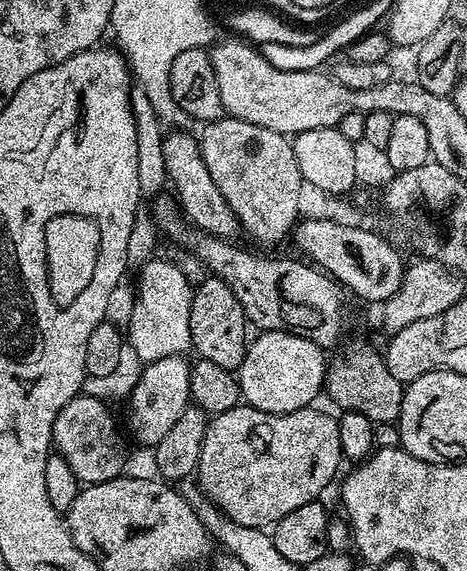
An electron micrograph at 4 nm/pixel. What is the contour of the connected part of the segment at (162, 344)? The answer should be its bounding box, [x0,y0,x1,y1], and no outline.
[124,249,208,364]

